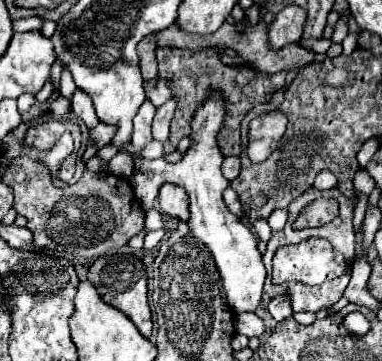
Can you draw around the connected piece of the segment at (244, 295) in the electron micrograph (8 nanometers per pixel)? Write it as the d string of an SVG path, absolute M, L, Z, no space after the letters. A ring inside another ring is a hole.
M211 94L207 102L195 112L191 120L191 138L195 140L193 146L187 150L185 158L177 164L169 164L163 158L157 160L141 160L139 166L133 168L131 174L131 186L135 190L135 196L145 211L152 209L158 196L159 188L164 183L173 183L183 186L189 196L191 204L191 218L189 228L195 238L199 238L213 254L223 288L227 292L227 302L235 312L253 312L263 294L263 282L265 282L265 266L261 260L261 252L257 250L257 238L251 228L247 228L235 214L231 214L223 202L223 190L227 188L229 180L221 174L221 162L223 152L217 148L217 132L223 126L223 98L219 94Z

